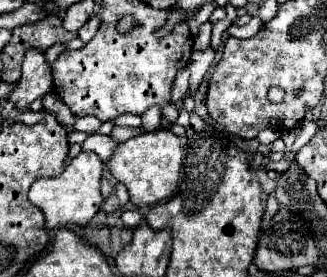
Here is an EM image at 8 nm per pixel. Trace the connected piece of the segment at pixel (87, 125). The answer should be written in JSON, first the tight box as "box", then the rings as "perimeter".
{"box":[75,116,102,133],"perimeter":[[[94,116],[77,117],[75,121],[75,129],[77,131],[87,131],[87,133],[95,133],[102,125],[102,122]]]}

